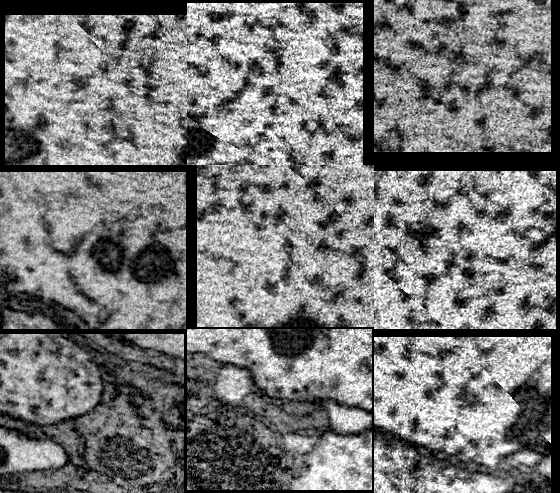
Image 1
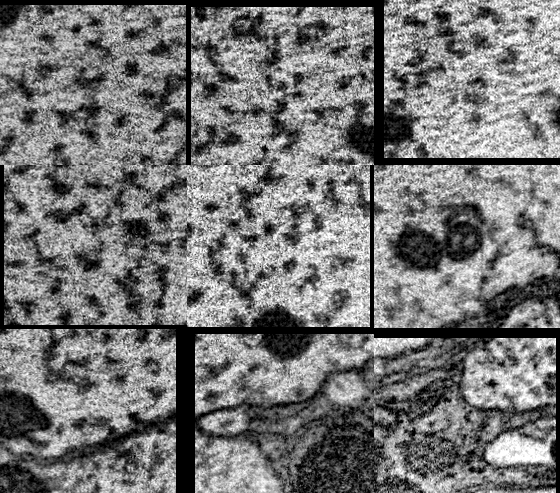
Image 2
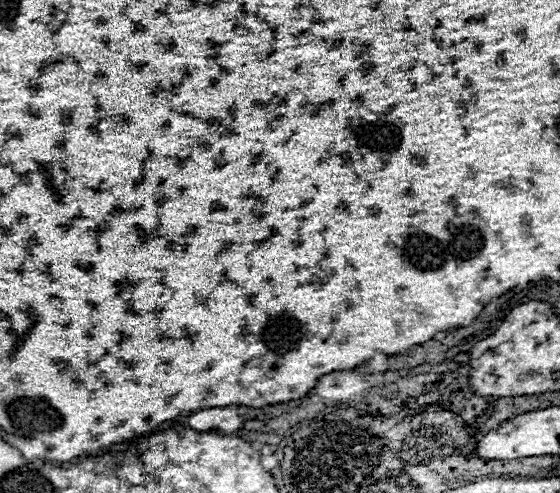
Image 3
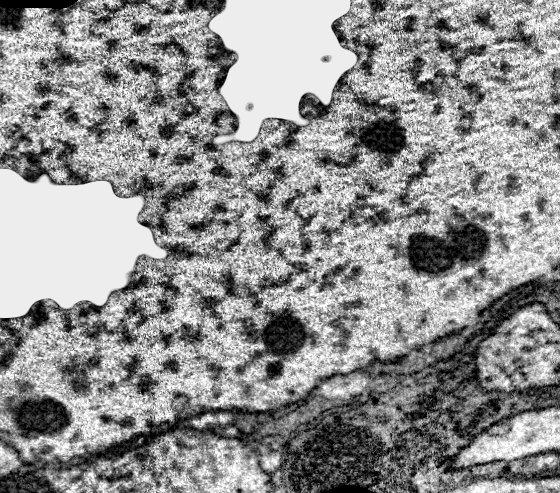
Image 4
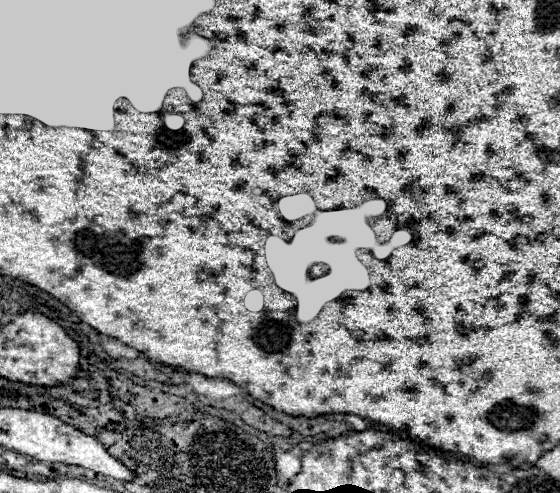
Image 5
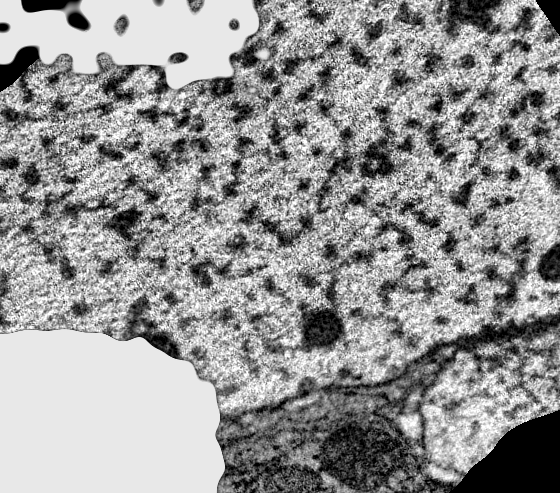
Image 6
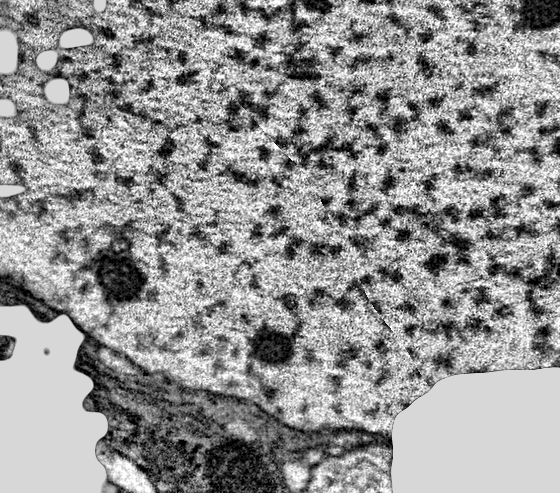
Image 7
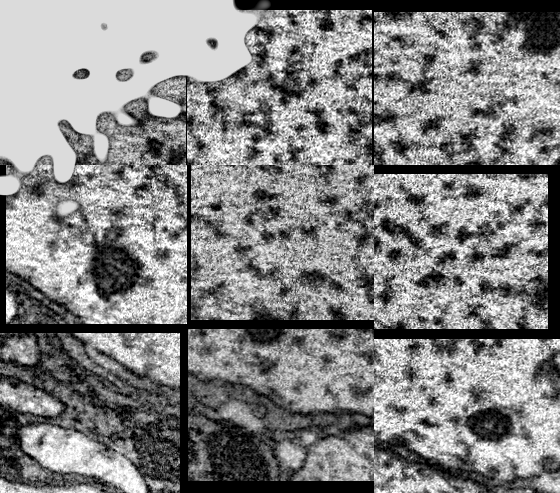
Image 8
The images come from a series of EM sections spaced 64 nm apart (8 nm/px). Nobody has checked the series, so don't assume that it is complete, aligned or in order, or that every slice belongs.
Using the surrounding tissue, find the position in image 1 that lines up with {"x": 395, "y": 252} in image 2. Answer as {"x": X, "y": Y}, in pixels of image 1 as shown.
{"x": 172, "y": 268}

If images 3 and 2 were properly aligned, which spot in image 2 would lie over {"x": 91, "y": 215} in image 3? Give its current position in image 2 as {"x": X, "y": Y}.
{"x": 94, "y": 210}

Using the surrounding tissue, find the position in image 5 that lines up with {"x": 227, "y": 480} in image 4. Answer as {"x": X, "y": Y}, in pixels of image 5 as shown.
{"x": 332, "y": 480}

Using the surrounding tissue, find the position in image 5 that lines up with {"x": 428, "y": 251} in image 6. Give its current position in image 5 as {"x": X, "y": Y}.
{"x": 400, "y": 333}

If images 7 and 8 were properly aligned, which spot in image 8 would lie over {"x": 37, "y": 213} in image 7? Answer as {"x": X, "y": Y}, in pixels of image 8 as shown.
{"x": 36, "y": 199}

